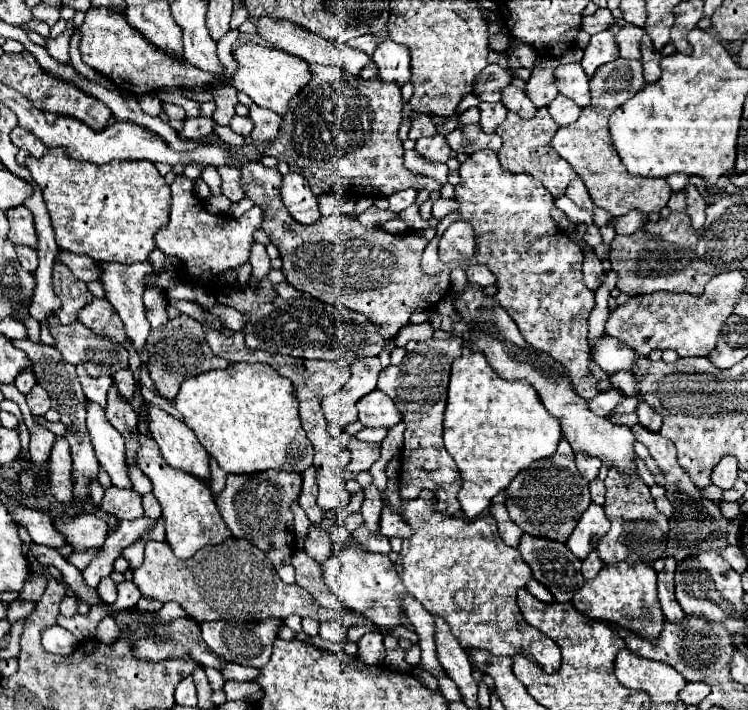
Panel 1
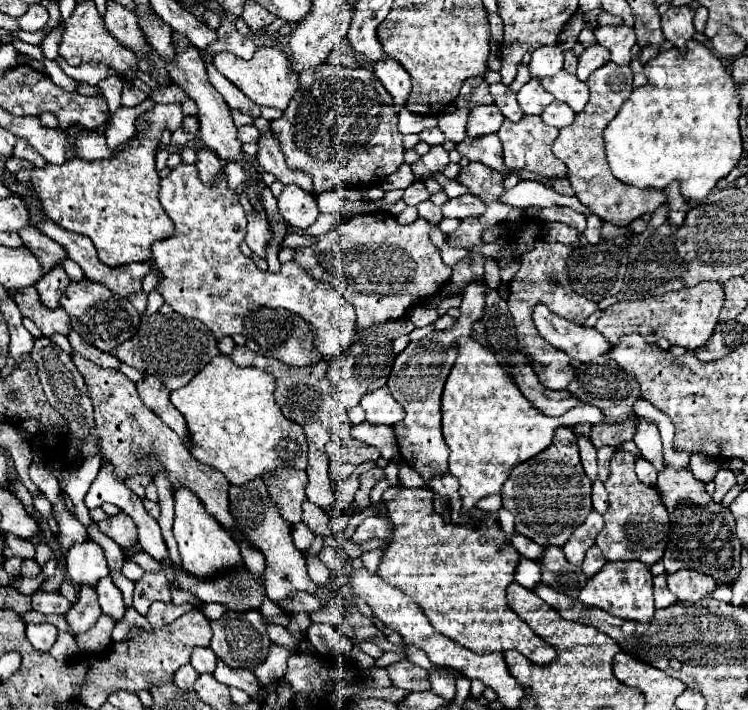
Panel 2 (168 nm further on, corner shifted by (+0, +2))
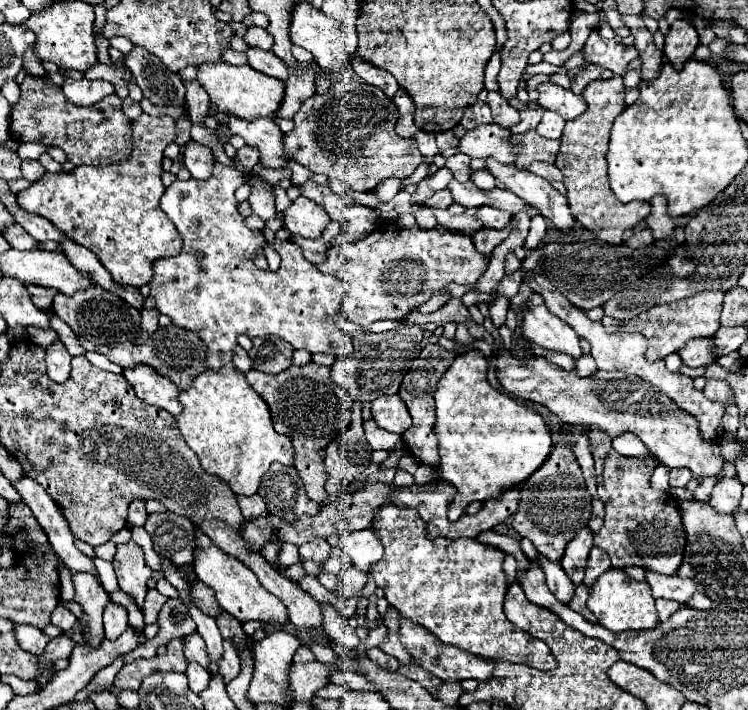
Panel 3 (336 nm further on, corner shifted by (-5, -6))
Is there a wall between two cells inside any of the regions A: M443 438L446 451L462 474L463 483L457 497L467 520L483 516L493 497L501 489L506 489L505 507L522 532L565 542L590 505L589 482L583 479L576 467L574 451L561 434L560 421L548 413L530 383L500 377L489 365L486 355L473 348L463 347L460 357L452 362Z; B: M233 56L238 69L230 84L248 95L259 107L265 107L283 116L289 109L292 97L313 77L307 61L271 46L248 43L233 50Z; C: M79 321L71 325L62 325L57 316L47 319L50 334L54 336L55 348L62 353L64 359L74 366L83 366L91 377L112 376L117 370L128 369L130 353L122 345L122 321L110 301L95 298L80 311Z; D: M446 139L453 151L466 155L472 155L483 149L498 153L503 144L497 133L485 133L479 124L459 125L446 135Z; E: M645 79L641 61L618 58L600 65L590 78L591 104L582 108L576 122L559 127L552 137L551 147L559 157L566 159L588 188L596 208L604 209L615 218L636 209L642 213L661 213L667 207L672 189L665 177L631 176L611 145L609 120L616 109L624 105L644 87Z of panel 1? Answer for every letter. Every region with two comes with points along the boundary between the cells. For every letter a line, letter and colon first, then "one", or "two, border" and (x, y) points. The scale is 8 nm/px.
A: two, border (562, 437), (549, 456), (540, 458), (527, 465), (505, 488)
B: one
C: two, border (79, 319), (92, 331), (104, 336), (107, 335), (121, 343)
D: one
E: one

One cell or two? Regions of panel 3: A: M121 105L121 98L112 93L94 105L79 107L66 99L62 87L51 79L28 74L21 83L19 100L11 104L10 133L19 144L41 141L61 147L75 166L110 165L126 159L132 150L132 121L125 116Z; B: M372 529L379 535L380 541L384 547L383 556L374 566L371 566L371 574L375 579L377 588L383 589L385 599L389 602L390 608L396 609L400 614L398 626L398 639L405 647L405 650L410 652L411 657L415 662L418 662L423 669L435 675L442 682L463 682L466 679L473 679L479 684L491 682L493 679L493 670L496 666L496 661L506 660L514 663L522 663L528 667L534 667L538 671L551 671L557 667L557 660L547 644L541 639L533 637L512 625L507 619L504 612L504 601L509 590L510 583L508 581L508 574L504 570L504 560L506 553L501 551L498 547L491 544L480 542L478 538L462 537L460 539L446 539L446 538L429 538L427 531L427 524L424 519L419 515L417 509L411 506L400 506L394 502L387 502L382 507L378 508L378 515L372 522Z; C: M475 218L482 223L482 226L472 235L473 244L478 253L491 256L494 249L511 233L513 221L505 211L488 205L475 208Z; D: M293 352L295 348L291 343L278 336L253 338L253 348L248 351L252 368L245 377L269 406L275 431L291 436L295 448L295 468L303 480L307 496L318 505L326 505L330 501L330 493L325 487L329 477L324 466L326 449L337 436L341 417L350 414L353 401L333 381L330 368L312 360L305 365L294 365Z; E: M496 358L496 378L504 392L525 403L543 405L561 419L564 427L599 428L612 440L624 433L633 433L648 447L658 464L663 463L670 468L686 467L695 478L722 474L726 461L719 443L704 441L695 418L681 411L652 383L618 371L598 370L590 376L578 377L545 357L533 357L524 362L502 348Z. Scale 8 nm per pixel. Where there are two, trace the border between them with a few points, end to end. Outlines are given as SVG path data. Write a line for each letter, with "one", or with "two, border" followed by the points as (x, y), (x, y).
A: one
B: two, border (400, 616), (406, 616), (418, 622), (440, 641), (495, 662)
C: two, border (510, 220), (501, 228), (482, 226)
D: two, border (292, 364), (276, 373), (268, 373), (254, 367), (252, 368)
E: one

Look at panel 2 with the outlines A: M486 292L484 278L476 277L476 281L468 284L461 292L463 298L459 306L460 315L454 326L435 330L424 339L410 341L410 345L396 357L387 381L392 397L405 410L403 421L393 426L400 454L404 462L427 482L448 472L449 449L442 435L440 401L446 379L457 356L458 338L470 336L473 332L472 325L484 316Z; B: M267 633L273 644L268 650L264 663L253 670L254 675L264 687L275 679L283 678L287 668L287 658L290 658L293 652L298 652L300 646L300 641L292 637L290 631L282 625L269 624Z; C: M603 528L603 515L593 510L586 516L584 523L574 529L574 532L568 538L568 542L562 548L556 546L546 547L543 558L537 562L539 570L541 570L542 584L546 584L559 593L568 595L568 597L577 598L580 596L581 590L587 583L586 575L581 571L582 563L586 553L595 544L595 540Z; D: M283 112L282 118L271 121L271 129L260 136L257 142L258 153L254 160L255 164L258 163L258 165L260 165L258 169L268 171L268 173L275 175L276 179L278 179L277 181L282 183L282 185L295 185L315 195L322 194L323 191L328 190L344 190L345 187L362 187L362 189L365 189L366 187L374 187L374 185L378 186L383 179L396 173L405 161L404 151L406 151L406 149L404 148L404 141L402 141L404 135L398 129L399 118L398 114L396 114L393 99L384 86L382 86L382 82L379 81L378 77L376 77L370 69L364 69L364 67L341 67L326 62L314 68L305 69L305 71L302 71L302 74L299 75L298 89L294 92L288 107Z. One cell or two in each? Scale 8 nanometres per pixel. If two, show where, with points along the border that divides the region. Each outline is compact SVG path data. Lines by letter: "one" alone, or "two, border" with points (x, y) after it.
A: one
B: two, border (273, 643), (276, 642), (284, 646), (295, 646), (298, 648)
C: two, border (561, 548), (563, 555), (580, 568)
D: two, border (270, 129), (285, 163), (293, 169), (304, 170), (312, 180), (315, 193)

